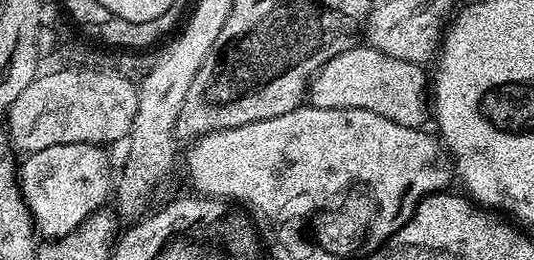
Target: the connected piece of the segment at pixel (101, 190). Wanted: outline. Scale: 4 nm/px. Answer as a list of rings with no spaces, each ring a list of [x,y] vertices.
[[[60,143],[56,147],[44,147],[44,151],[36,151],[21,162],[18,170],[18,183],[22,186],[22,197],[30,208],[30,214],[34,217],[35,230],[43,238],[53,239],[68,235],[84,219],[98,212],[105,206],[106,196],[112,193],[112,177],[110,181],[110,157],[107,150],[101,145],[89,145],[88,143]]]

